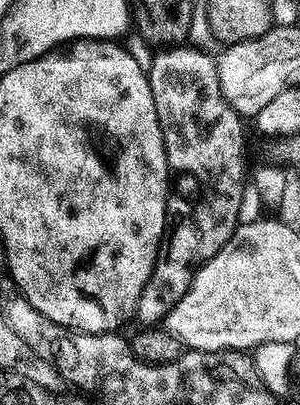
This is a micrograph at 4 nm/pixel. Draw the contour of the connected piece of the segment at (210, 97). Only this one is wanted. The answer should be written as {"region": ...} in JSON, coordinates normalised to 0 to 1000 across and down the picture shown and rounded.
{"region":[[[640,114],[557,119],[527,126],[520,133],[527,138],[513,143],[510,160],[493,160],[490,185],[497,190],[497,210],[503,212],[503,232],[517,242],[517,272],[523,274],[530,311],[543,331],[557,400],[580,427],[607,425],[607,454],[603,484],[590,484],[590,479],[567,481],[563,496],[557,499],[557,519],[550,521],[550,583],[537,593],[533,612],[523,615],[523,644],[503,667],[503,686],[490,686],[490,706],[477,706],[477,726],[463,726],[450,790],[453,798],[463,795],[460,802],[470,805],[533,802],[540,793],[547,793],[550,778],[597,746],[597,736],[610,736],[610,726],[623,726],[623,716],[637,706],[637,696],[650,686],[657,669],[770,588],[770,578],[790,565],[797,499],[823,452],[823,437],[817,437],[817,316],[803,309],[813,304],[807,289],[793,286],[787,272],[763,259],[757,242],[743,242],[743,222],[730,212],[730,193],[723,190],[720,146],[713,146],[707,136],[670,128],[660,119]]]}

